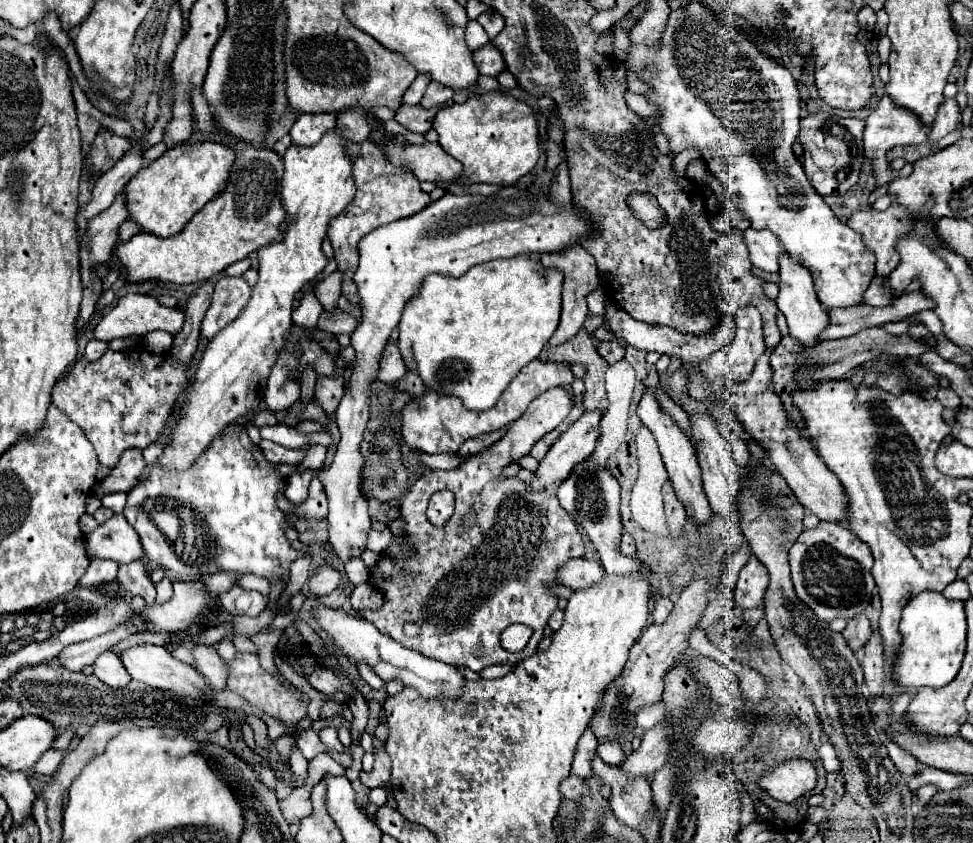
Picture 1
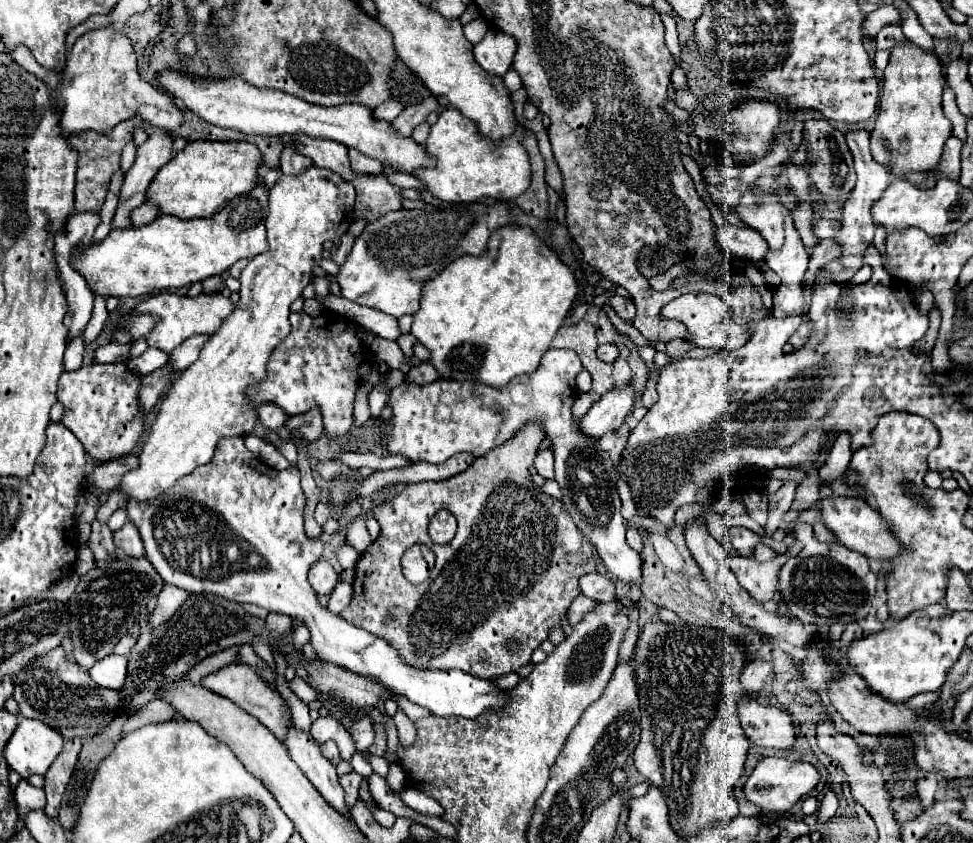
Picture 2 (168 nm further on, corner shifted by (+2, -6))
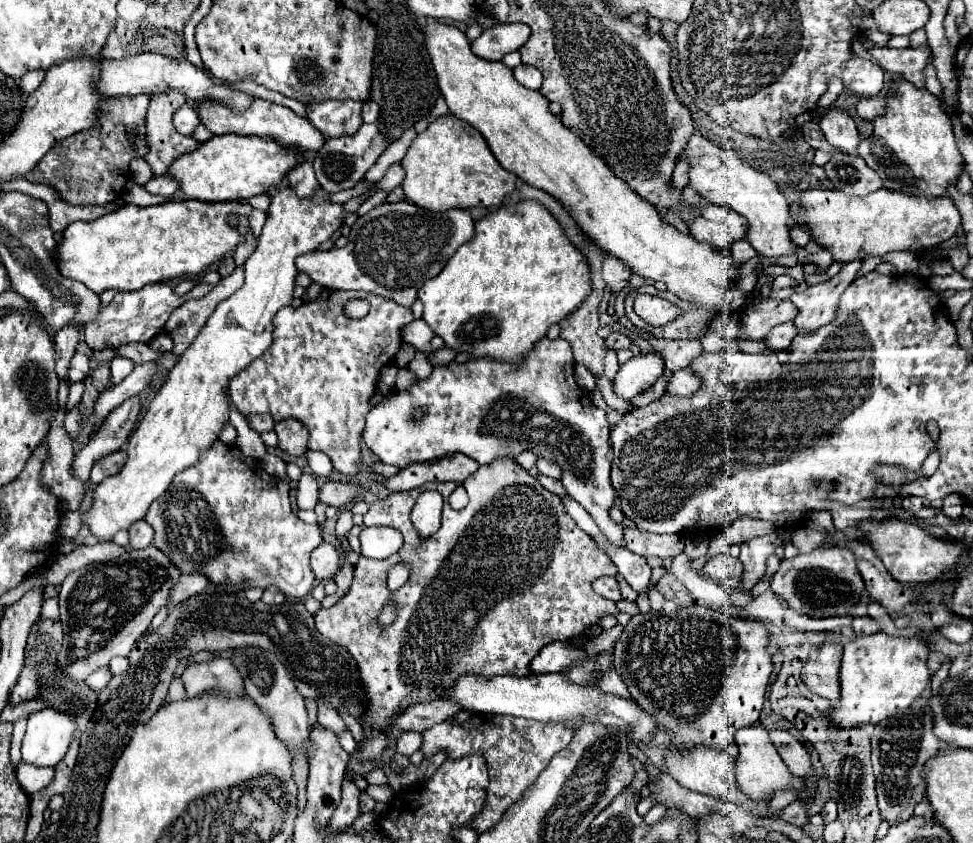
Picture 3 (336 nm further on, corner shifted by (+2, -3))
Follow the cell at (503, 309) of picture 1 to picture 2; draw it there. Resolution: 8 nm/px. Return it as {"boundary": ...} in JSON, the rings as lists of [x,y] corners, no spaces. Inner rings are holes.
{"boundary":[[[506,224],[490,234],[486,254],[460,256],[424,286],[420,310],[414,314],[412,334],[432,352],[430,362],[442,378],[478,380],[500,388],[516,376],[536,372],[552,338],[572,310],[576,296],[578,282],[572,270],[558,260],[558,254],[550,250],[530,226]]]}

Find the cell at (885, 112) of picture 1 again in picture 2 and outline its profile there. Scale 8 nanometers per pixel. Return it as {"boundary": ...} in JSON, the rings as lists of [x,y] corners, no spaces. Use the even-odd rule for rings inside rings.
{"boundary":[[[846,132],[846,144],[852,152],[852,158],[854,158],[854,168],[856,168],[856,174],[858,174],[858,182],[856,182],[856,188],[852,190],[850,198],[844,202],[842,206],[842,218],[838,220],[840,222],[840,230],[836,232],[836,236],[832,238],[838,246],[842,246],[842,252],[840,252],[840,262],[842,262],[842,272],[838,274],[830,274],[830,280],[834,280],[834,284],[838,282],[850,282],[852,276],[864,266],[864,254],[866,254],[866,248],[872,244],[872,238],[874,238],[874,222],[872,222],[872,216],[870,216],[870,204],[874,204],[874,200],[878,200],[882,196],[882,192],[888,188],[888,184],[892,182],[892,176],[890,168],[886,164],[880,164],[872,160],[872,154],[870,154],[870,148],[868,148],[868,142],[870,142],[870,134],[868,132]]]}

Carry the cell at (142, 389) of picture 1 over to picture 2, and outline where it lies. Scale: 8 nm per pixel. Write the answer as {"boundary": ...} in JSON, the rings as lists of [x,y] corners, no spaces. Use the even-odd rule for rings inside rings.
{"boundary":[[[92,364],[60,376],[58,402],[64,404],[62,424],[74,432],[94,460],[114,460],[138,446],[146,420],[146,414],[138,408],[138,388],[140,378],[126,364]]]}

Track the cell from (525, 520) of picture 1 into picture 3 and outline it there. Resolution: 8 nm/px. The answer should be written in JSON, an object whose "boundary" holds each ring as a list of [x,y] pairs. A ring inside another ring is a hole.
{"boundary":[[[500,457],[500,459],[496,459],[496,461],[488,463],[488,465],[480,465],[480,469],[478,469],[476,473],[472,473],[466,481],[462,481],[460,485],[464,485],[464,489],[468,491],[468,497],[470,497],[468,505],[466,505],[464,509],[460,509],[460,511],[454,511],[454,509],[450,509],[450,505],[448,505],[450,493],[458,487],[458,483],[454,483],[454,481],[446,481],[446,483],[428,483],[428,485],[422,485],[422,487],[416,487],[416,489],[410,489],[410,491],[390,493],[388,497],[370,503],[370,509],[368,509],[368,513],[364,515],[364,523],[362,523],[360,527],[352,527],[350,533],[348,533],[348,543],[350,543],[350,547],[352,547],[356,553],[360,553],[360,561],[358,561],[356,567],[354,567],[352,585],[350,585],[348,593],[346,593],[342,599],[338,599],[338,603],[336,603],[334,607],[330,607],[330,609],[320,609],[320,611],[316,613],[316,617],[314,617],[314,619],[316,619],[316,629],[318,629],[324,637],[328,637],[330,641],[334,641],[336,645],[346,647],[346,649],[352,653],[352,657],[358,661],[360,677],[362,677],[362,681],[366,683],[368,713],[366,713],[366,719],[364,719],[364,723],[362,723],[362,727],[364,727],[364,743],[362,743],[362,747],[360,747],[360,755],[362,755],[364,761],[368,761],[368,759],[378,759],[378,757],[382,755],[382,751],[384,751],[384,747],[386,747],[386,729],[388,729],[388,725],[392,723],[394,715],[398,715],[406,705],[418,703],[418,701],[438,699],[438,695],[436,695],[436,693],[440,691],[438,687],[452,685],[462,673],[470,673],[470,671],[472,671],[472,673],[478,673],[478,675],[482,675],[482,677],[490,677],[490,675],[492,675],[492,677],[494,677],[494,675],[530,675],[530,661],[540,653],[540,649],[542,649],[544,645],[548,645],[548,643],[552,643],[552,641],[566,641],[566,639],[570,639],[570,637],[574,637],[574,635],[580,635],[580,633],[584,633],[584,629],[586,629],[588,625],[598,623],[598,619],[600,619],[602,615],[616,615],[616,613],[618,613],[614,601],[608,601],[608,599],[604,599],[604,597],[600,597],[600,595],[596,595],[596,593],[592,591],[592,581],[598,579],[598,577],[602,577],[602,575],[616,575],[616,565],[612,563],[612,559],[608,557],[608,553],[606,553],[604,549],[600,549],[600,547],[596,545],[596,541],[594,541],[586,531],[582,531],[582,529],[574,523],[574,519],[564,511],[564,507],[562,507],[562,503],[560,503],[560,497],[554,495],[554,493],[550,493],[548,489],[544,489],[544,487],[538,483],[538,479],[534,479],[524,467],[520,467],[520,465],[514,461],[514,457]],[[432,489],[438,491],[438,493],[444,497],[442,525],[440,525],[440,529],[438,529],[432,537],[420,539],[420,535],[418,535],[418,531],[416,531],[416,527],[414,527],[414,523],[412,523],[412,519],[410,519],[410,511],[412,511],[412,507],[414,507],[418,495],[424,493],[424,491],[432,491]],[[378,525],[386,525],[386,527],[398,529],[398,531],[402,533],[402,537],[404,537],[404,545],[402,545],[402,549],[400,549],[398,553],[394,553],[394,555],[390,555],[390,557],[386,557],[386,559],[368,559],[368,557],[364,557],[362,551],[360,551],[360,539],[358,539],[358,535],[360,535],[362,529],[378,527]],[[398,563],[404,563],[404,565],[410,567],[410,579],[408,579],[400,589],[396,589],[394,593],[390,593],[388,583],[386,583],[388,571],[390,571],[394,565],[398,565]],[[392,595],[394,595],[394,601],[396,601],[396,605],[398,605],[398,617],[396,617],[394,625],[390,625],[388,629],[380,631],[378,625],[376,625],[376,617],[378,617],[382,605],[384,605]]]}

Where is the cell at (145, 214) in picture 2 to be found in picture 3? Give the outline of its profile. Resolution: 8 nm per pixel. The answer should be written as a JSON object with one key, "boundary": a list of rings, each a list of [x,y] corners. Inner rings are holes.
{"boundary":[[[162,175],[162,177],[156,177],[156,179],[150,179],[144,189],[150,193],[150,195],[162,195],[166,199],[170,199],[176,191],[178,191],[178,183],[168,177],[168,175]]]}

